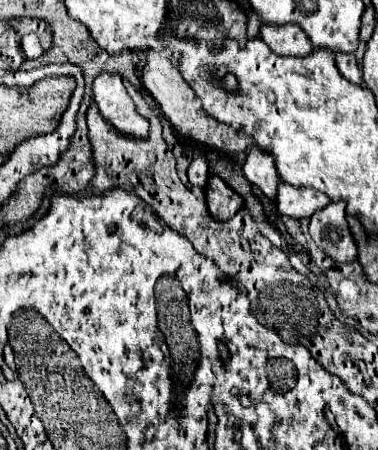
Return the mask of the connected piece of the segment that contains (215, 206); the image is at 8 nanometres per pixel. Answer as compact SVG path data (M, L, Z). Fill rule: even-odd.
M209 176L209 186L205 188L205 194L211 216L223 222L233 218L245 204L245 200L233 188L229 188L219 176Z

